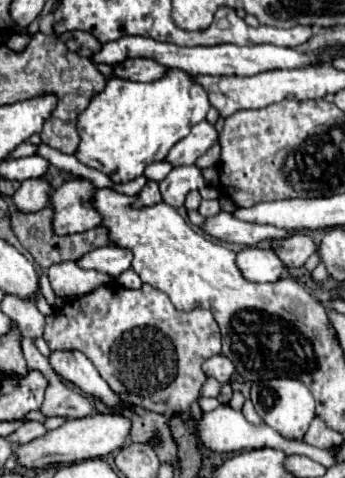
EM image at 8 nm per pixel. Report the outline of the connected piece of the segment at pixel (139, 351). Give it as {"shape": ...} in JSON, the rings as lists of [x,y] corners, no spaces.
{"shape":[[[118,283],[100,285],[94,291],[64,301],[60,309],[46,315],[44,339],[50,349],[78,349],[82,351],[98,369],[100,377],[110,385],[118,397],[132,405],[134,409],[146,409],[156,413],[186,413],[190,405],[198,399],[200,389],[206,381],[202,363],[212,355],[220,353],[220,329],[212,313],[206,309],[194,309],[182,313],[174,309],[166,293],[150,285],[140,289],[126,289]]]}

